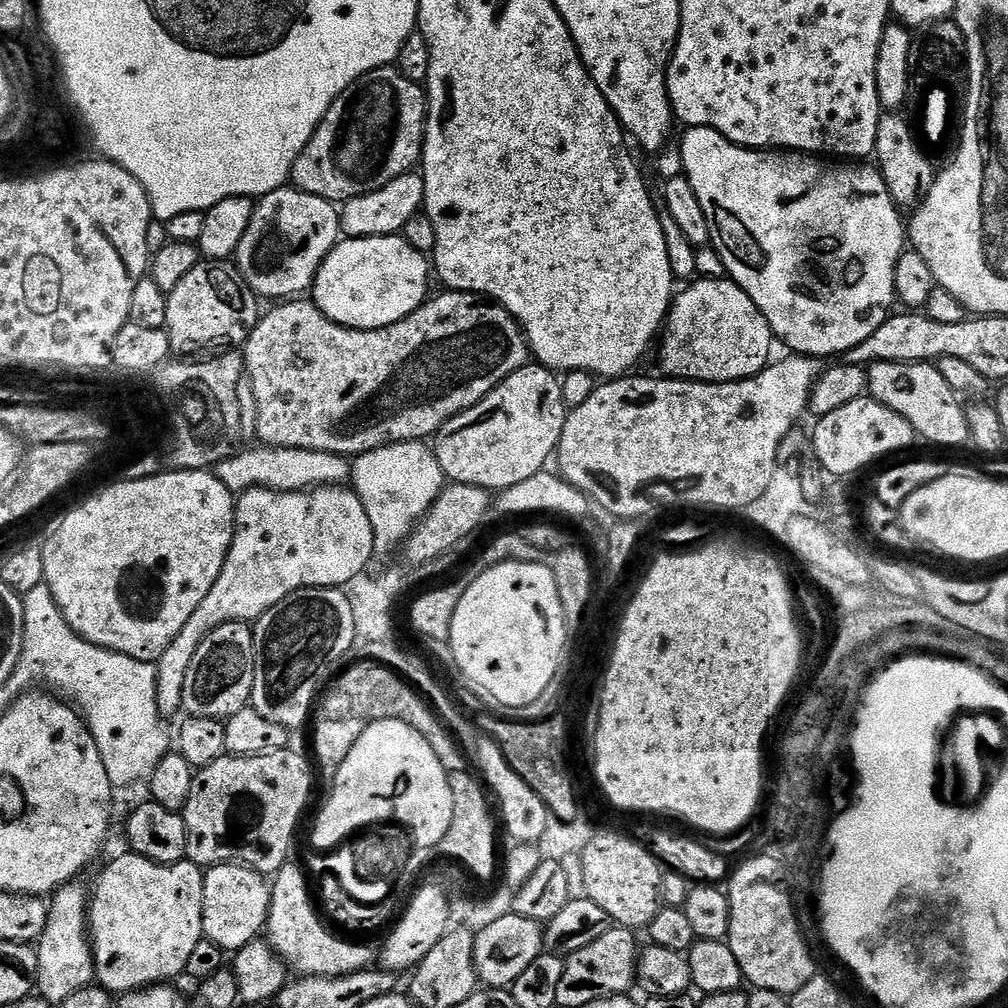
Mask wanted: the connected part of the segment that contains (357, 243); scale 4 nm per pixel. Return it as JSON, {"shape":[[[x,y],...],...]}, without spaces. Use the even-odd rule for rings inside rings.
{"shape":[[[403,235],[344,238],[334,246],[334,250],[330,250],[330,254],[322,262],[310,289],[310,299],[335,324],[347,328],[385,328],[414,314],[414,310],[424,305],[430,296],[428,283],[431,280],[434,280],[434,276],[430,271],[429,257],[414,250],[414,246],[404,241]]]}

